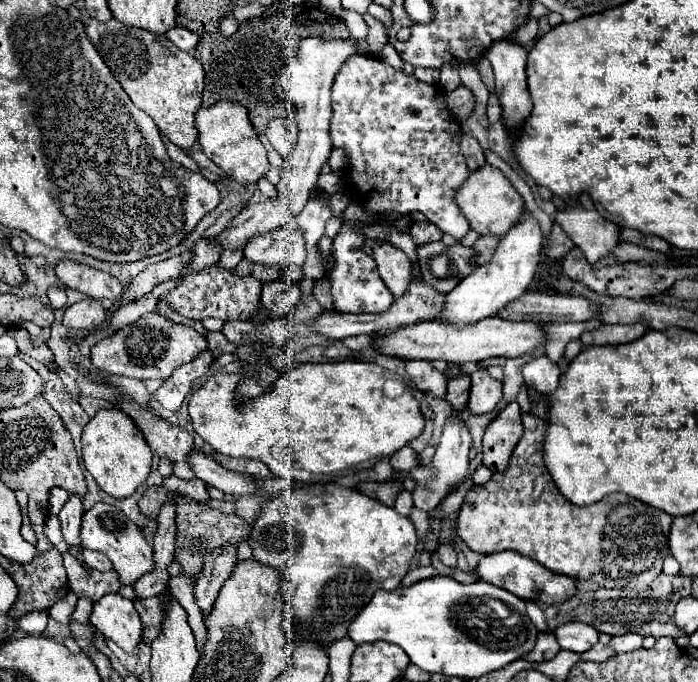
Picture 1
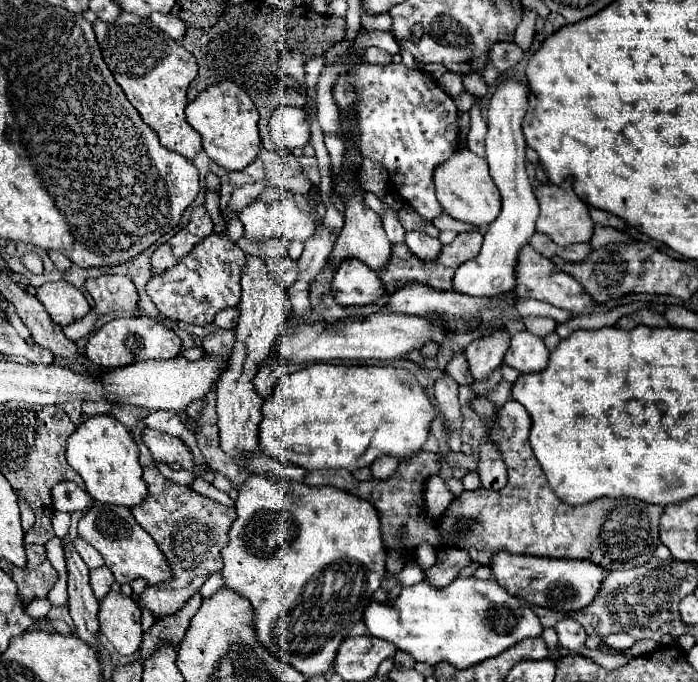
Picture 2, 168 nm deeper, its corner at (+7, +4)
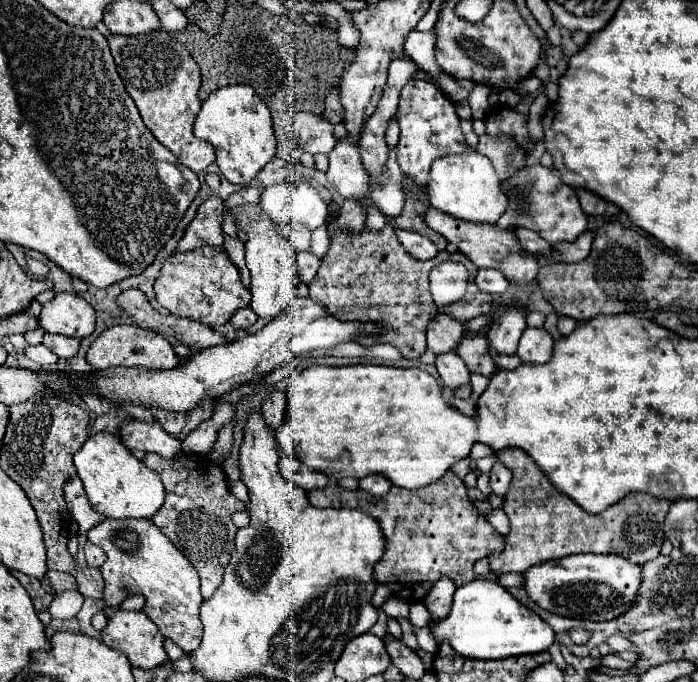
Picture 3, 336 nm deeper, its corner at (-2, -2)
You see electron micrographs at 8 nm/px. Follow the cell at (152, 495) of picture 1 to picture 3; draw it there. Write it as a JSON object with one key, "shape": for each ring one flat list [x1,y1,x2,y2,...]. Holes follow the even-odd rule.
{"shape":[[147,453,143,463,151,471,159,473,167,491,163,507,153,515,151,521,191,561,201,579,201,595,203,599,209,599,223,581,229,555,235,549,237,525,231,521,231,515,235,511,243,511,245,503,229,493,225,473,217,463,209,461,207,455,181,453,177,459,167,461,157,453]]}

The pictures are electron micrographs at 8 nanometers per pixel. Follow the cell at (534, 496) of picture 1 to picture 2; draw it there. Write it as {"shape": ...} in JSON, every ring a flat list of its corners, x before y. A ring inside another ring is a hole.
{"shape":[[508,401,500,411,498,411,498,419,492,427,492,441,496,443,498,451,504,457,506,469,508,469,508,483,504,489,500,491,488,491,488,489,476,489,476,491,464,491,460,497,456,497,456,501,450,505,450,509,442,515,442,525,450,531,454,527,454,523,462,517,468,523,472,521,472,525,468,527,468,531,464,531,458,539,458,547,462,547,464,551,470,553,472,561,476,561,478,565,490,565,492,555,496,551,508,551,508,553,522,553,522,555,538,555,538,557,564,557,564,559,594,559,594,563,602,565,606,571,616,571,616,569,632,569,638,567,642,563,646,563,656,545,660,543,658,537,658,521,664,513,662,505,650,505,638,499,610,499,610,497,602,497,596,501,590,501,586,505,578,505,578,507,570,507,566,503,562,503,550,483,546,481,534,453,532,447,528,443,528,429,530,427,530,417,526,413,526,409,518,403,518,401]]}

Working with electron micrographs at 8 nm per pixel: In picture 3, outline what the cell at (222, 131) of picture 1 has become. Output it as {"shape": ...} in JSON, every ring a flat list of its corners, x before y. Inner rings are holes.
{"shape":[[227,85,201,103,193,123,197,139,209,141,217,151,217,165,227,181,249,185,251,179,275,157,277,141,271,127,271,111,247,85]]}

